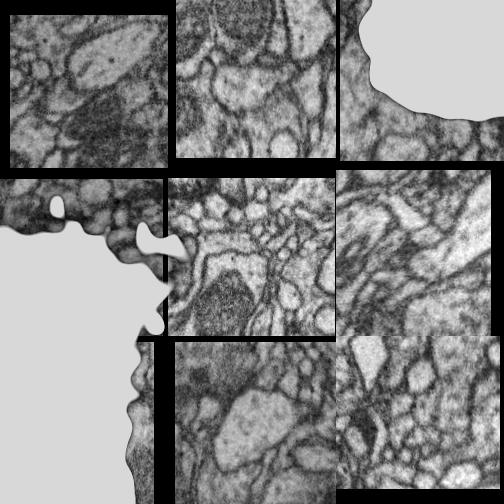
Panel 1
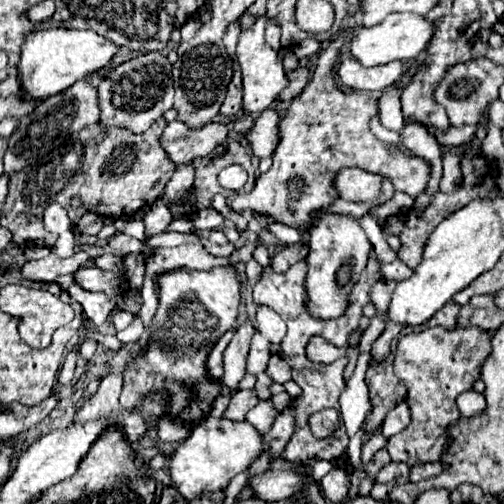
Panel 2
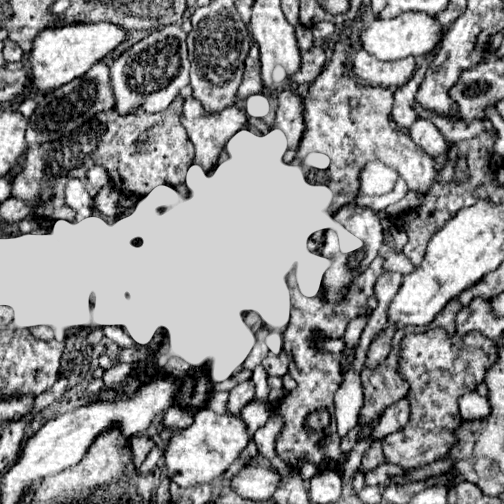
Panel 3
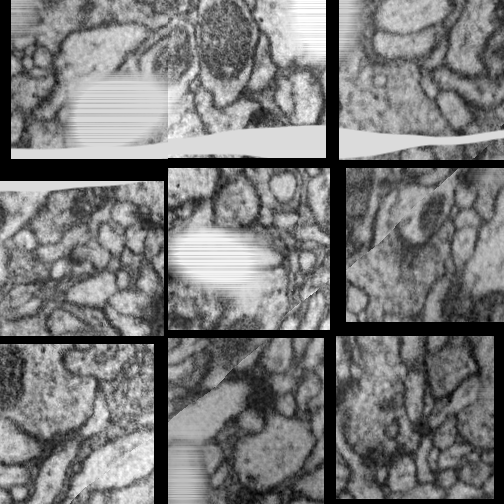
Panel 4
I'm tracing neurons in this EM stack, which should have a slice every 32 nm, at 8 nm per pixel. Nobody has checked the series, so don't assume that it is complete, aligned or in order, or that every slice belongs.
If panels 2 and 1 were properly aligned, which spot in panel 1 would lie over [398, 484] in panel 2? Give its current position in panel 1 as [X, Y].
[426, 453]

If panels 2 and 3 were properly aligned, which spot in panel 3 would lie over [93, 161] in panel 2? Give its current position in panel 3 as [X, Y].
[115, 138]

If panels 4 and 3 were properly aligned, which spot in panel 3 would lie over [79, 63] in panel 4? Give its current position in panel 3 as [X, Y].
[48, 60]

